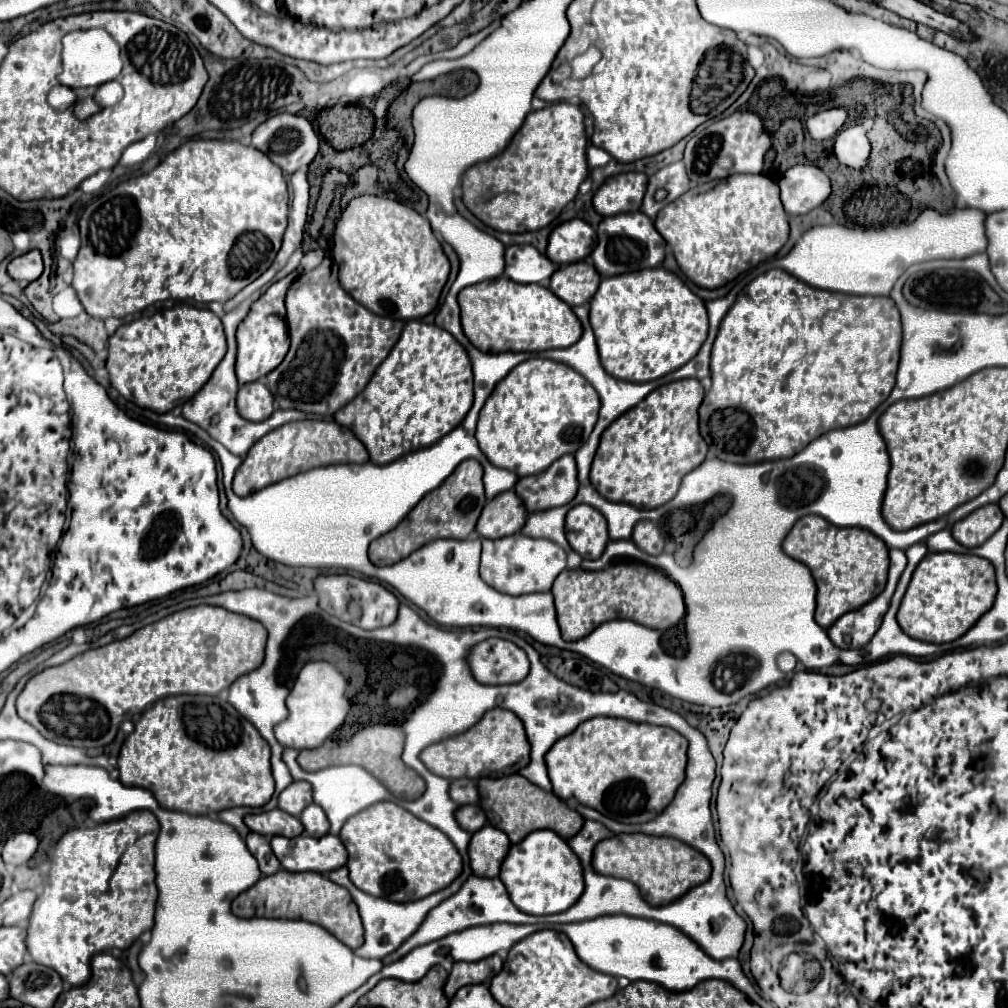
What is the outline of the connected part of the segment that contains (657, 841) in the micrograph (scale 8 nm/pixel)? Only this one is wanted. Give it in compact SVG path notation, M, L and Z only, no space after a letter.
M622 833L600 841L594 849L592 867L600 875L632 881L640 887L642 897L656 907L666 905L684 895L688 889L704 883L712 869L710 861L694 847L674 837L656 837L644 833Z

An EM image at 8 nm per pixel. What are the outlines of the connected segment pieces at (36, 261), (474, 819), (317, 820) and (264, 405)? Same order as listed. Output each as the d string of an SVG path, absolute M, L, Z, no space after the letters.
M32 249L20 257L14 257L8 265L8 275L16 281L26 279L26 281L36 281L42 275L42 255L38 249Z
M462 805L456 809L456 821L464 831L474 833L486 825L486 813L480 805Z
M316 803L308 805L302 815L300 815L300 821L304 825L304 833L306 835L312 835L312 837L322 837L328 833L328 819L326 819L326 813L322 811L322 807L318 807Z
M254 381L254 383L246 383L238 389L236 407L244 419L264 421L274 411L274 399L264 383Z

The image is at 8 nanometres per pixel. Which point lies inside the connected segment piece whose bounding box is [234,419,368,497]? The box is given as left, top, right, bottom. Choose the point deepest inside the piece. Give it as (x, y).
(295, 447)

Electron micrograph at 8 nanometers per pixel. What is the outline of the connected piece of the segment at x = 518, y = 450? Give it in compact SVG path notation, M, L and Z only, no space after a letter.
M528 359L516 365L484 403L476 439L482 453L502 469L518 477L548 469L558 457L574 453L592 433L598 419L600 399L594 387L572 367L552 359Z

